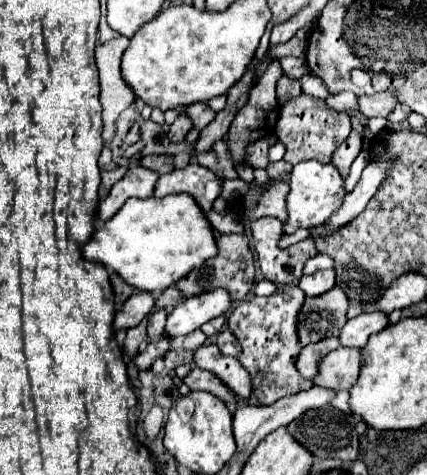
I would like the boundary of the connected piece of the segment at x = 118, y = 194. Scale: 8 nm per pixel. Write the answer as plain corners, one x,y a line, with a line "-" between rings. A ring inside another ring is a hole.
140,164
130,168
126,172
126,176
120,182
116,182
116,186
108,194
108,198
100,200
98,220
110,220
124,206
124,202
130,200
132,196
136,196
136,198
154,196
154,186
156,186
158,178
160,178
160,174
156,174
154,170
144,168

